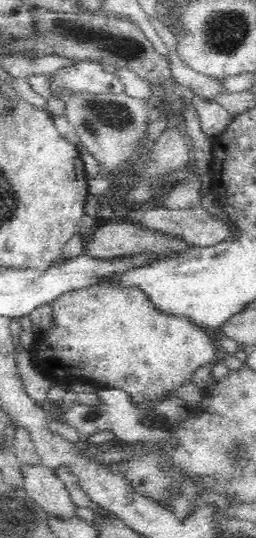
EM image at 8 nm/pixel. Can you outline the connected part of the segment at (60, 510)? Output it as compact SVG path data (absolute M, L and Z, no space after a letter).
M46 465L21 466L23 484L28 496L50 517L72 520L78 506L74 503L66 485L58 478L54 469Z

